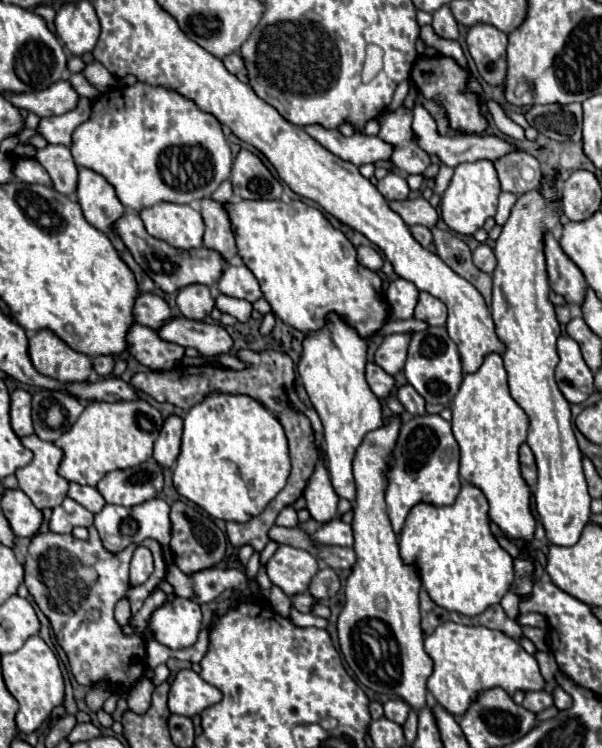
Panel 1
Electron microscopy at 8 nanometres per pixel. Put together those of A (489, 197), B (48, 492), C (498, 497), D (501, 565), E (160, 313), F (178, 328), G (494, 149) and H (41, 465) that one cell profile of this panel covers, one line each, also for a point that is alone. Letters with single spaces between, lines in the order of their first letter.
A
B H
C
D
E
F
G

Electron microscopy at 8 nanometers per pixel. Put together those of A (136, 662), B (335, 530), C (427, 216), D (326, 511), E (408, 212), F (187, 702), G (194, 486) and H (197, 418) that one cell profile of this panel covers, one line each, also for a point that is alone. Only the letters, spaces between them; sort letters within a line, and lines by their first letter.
A
B
C E
D
F
G H

